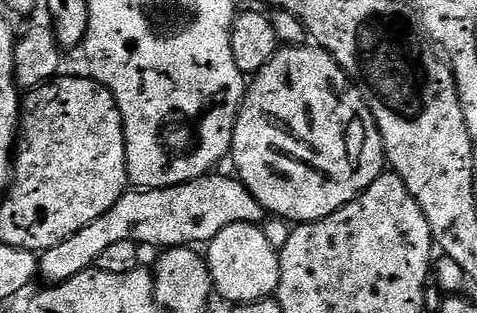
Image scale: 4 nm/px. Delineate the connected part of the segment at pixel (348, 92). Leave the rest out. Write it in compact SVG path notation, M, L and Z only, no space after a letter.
M301 45L299 47L281 46L274 58L261 71L256 72L254 78L247 84L244 101L240 104L240 116L236 118L236 128L232 134L230 163L236 166L237 172L235 171L235 174L240 182L264 206L265 212L269 216L285 220L292 225L317 223L319 219L330 217L338 209L342 209L350 201L357 199L377 177L385 174L386 171L384 142L380 136L380 131L376 127L374 117L366 105L366 101L360 96L359 91L352 86L351 79L334 62L331 55L324 48L315 45Z

